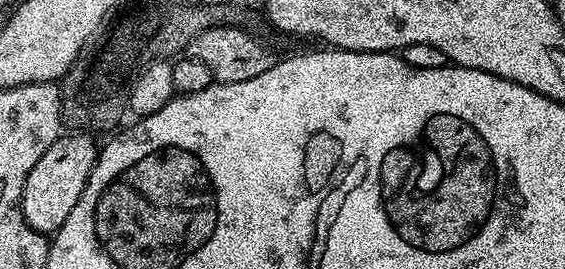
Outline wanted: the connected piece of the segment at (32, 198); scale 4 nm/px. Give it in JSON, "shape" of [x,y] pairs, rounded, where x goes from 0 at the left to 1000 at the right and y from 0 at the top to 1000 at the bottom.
{"shape":[[[152,491],[112,494],[64,595],[64,625],[50,639],[50,669],[42,684],[39,717],[39,799],[42,818],[64,862],[88,877],[120,818],[127,773],[135,773],[135,743],[149,714],[156,684],[156,654],[163,654],[163,625],[173,591],[175,532],[166,532],[158,494]]]}

